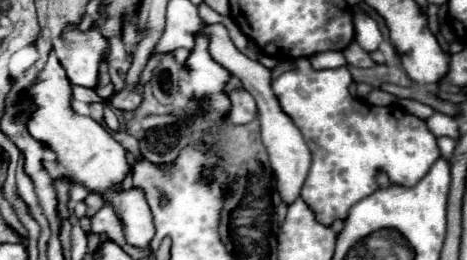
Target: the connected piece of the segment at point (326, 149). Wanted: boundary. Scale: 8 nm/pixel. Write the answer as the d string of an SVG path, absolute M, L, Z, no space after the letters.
M297 58L293 70L287 70L279 74L273 80L273 90L283 106L283 110L297 122L297 128L301 130L311 154L313 164L309 170L309 176L303 184L301 198L313 208L317 214L317 220L321 224L333 224L335 218L345 218L349 212L349 206L359 202L361 198L373 194L377 190L375 176L377 172L385 172L391 182L413 186L417 184L433 166L433 162L441 156L437 148L437 138L429 132L425 120L405 112L397 104L391 106L371 106L363 100L355 100L349 94L349 70L345 66L341 68L327 68L327 70L315 70L309 62L309 58Z

